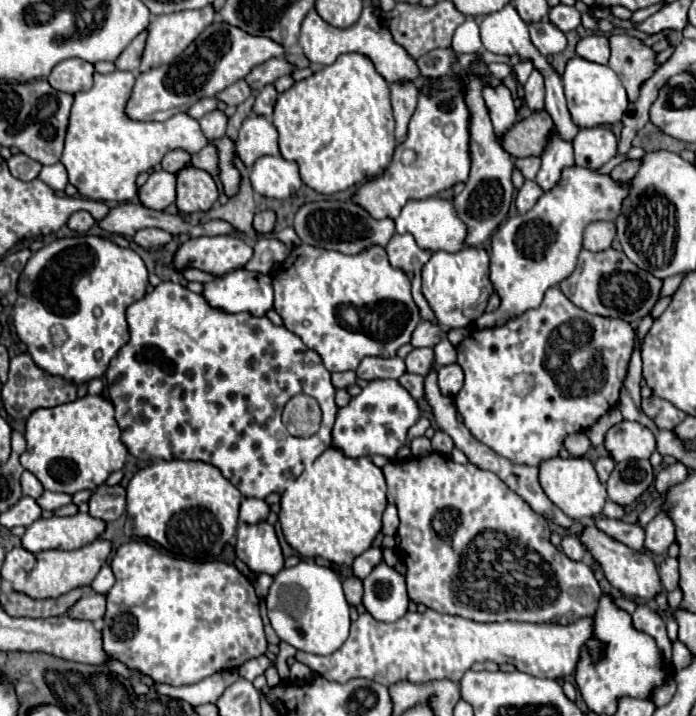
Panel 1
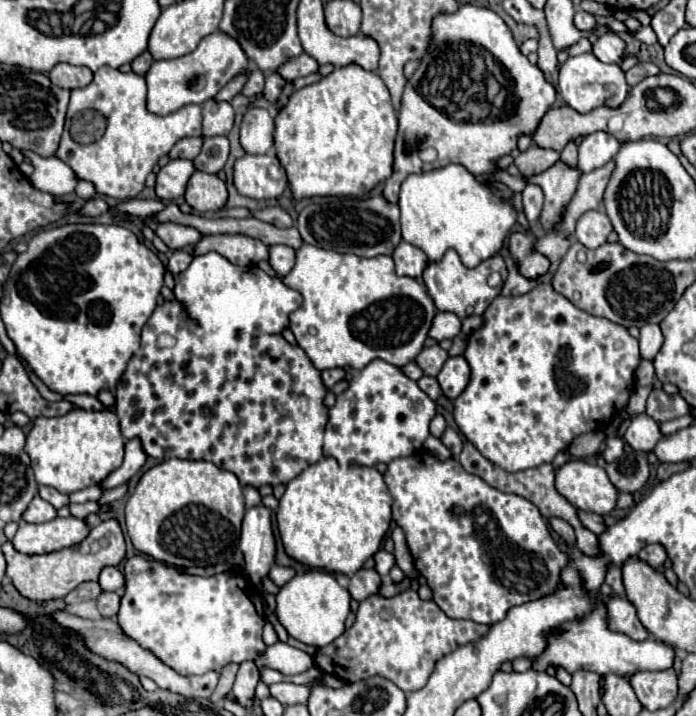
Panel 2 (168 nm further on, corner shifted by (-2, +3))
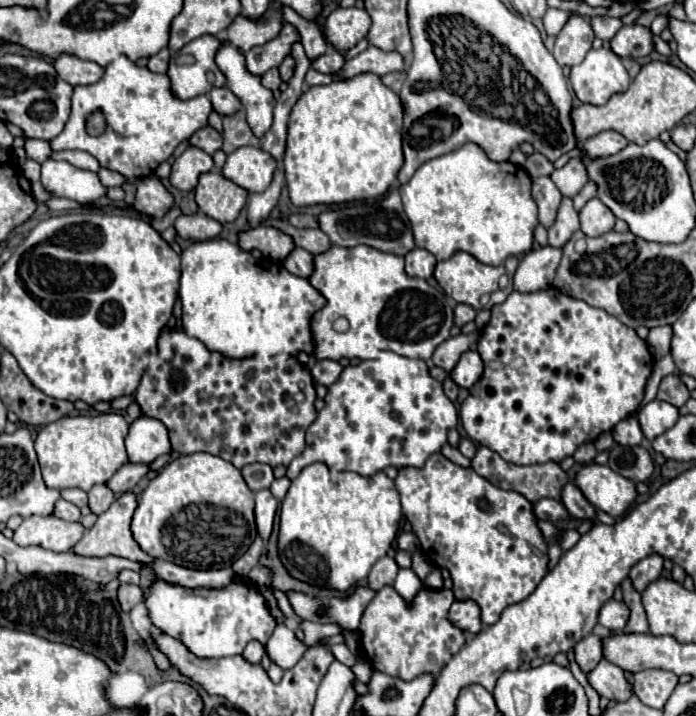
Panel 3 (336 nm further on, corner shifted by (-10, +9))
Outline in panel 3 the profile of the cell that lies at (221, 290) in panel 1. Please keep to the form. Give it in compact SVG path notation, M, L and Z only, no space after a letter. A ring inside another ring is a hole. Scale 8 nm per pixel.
M210 239L190 243L182 251L182 279L180 279L180 301L182 301L182 329L188 337L200 339L210 351L222 353L230 359L242 357L296 357L300 351L312 355L314 341L310 319L318 309L326 305L322 293L318 293L308 279L294 277L280 263L256 259L238 245L226 239Z

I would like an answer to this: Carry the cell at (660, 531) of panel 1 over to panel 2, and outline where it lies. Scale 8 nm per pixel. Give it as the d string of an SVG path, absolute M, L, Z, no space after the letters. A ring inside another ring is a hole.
M650 543L650 545L646 545L646 547L638 553L638 557L640 557L642 561L650 563L652 567L660 567L660 565L666 561L666 549L664 549L660 543Z

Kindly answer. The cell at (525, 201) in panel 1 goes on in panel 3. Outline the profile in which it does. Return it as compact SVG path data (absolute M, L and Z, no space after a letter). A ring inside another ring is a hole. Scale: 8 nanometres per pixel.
M536 177L532 183L532 197L538 203L538 219L546 229L554 223L562 195L550 177Z

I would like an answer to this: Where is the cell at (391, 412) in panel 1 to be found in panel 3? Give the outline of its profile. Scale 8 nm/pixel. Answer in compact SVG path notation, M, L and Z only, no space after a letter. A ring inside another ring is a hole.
M382 351L378 359L348 365L342 377L328 387L324 409L306 431L306 447L288 467L288 479L310 463L324 463L330 471L354 471L370 477L386 467L422 467L426 457L440 453L446 435L458 423L454 403L444 395L442 383L430 377L422 359L406 359Z

